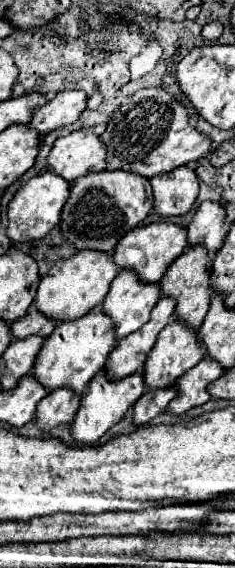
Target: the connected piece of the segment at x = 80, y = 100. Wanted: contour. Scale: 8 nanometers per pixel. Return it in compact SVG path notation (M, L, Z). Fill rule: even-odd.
M63 90L53 100L49 100L43 108L35 110L29 128L39 134L49 134L57 128L77 122L79 114L85 110L87 96L79 90Z

